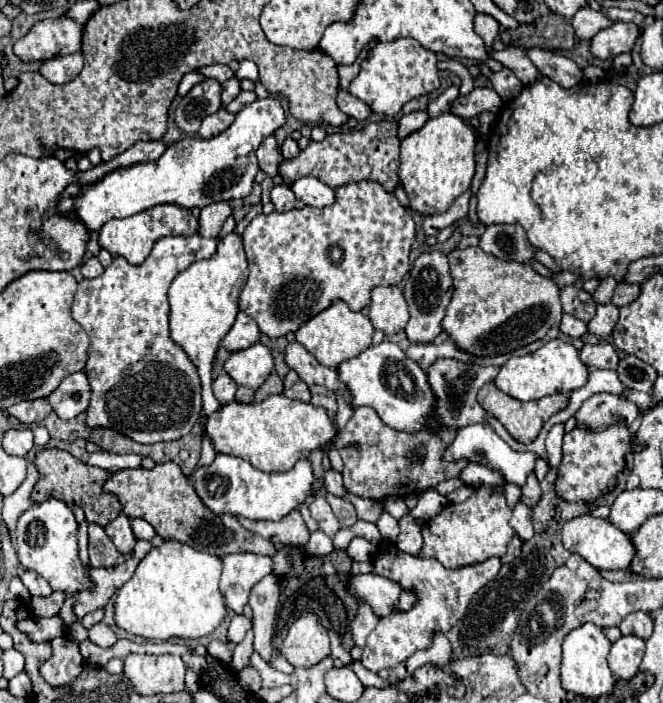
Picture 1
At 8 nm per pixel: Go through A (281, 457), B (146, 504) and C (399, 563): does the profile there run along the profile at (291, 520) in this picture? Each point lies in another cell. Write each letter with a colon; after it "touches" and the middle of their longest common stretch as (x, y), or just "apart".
A: apart
B: touches (253, 532)
C: apart

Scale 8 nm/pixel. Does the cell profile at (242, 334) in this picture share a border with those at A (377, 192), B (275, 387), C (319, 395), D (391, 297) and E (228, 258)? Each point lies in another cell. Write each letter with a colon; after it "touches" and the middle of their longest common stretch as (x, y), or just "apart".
A: touches (252, 319)
B: apart
C: apart
D: apart
E: touches (229, 329)

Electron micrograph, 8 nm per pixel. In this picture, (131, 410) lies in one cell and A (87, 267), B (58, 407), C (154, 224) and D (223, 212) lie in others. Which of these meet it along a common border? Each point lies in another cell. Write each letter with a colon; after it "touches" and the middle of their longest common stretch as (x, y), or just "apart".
A: touches (96, 276)
B: touches (90, 389)
C: touches (152, 248)
D: touches (206, 237)

